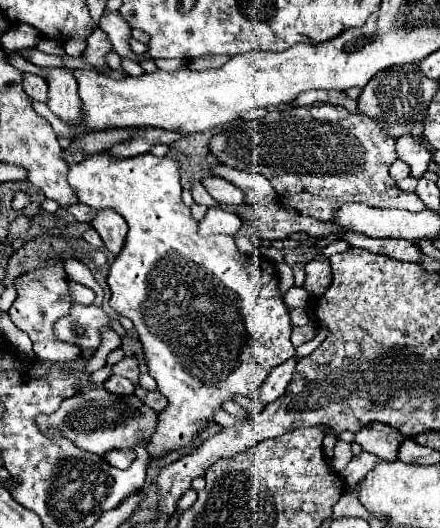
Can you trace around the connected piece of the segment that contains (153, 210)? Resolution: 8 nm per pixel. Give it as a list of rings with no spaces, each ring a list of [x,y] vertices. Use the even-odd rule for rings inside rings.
[[[98,153],[98,155],[90,155],[86,157],[82,163],[74,163],[68,167],[68,183],[74,189],[76,197],[80,203],[86,203],[94,209],[114,209],[118,211],[128,223],[128,235],[126,235],[126,243],[120,251],[120,255],[116,255],[112,267],[110,267],[110,275],[108,275],[108,287],[112,291],[110,297],[110,307],[122,315],[128,317],[134,323],[134,329],[138,331],[140,343],[144,347],[144,359],[148,365],[148,373],[156,379],[160,393],[170,401],[170,405],[160,413],[160,435],[156,435],[156,447],[160,447],[160,451],[156,451],[156,457],[186,447],[190,445],[198,435],[196,435],[196,423],[200,419],[212,419],[214,411],[226,401],[230,399],[230,395],[238,393],[238,395],[248,395],[252,399],[258,397],[258,389],[260,385],[264,385],[266,377],[272,373],[274,367],[282,365],[284,361],[288,361],[290,357],[294,357],[294,345],[290,341],[290,333],[292,333],[292,325],[290,325],[290,315],[286,309],[286,303],[282,299],[282,291],[278,287],[278,271],[276,265],[270,261],[270,275],[262,273],[262,269],[244,253],[238,251],[234,237],[232,235],[200,235],[198,233],[198,221],[192,217],[190,209],[182,203],[182,185],[180,185],[180,163],[176,159],[170,157],[154,157],[152,153],[148,155],[138,155],[136,159],[108,159],[108,153]]]

